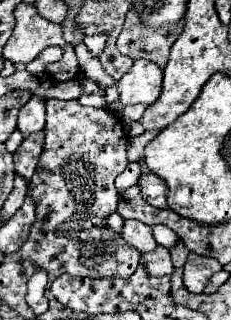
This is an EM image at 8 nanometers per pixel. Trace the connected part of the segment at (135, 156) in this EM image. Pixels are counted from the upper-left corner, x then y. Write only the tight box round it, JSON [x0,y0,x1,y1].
[127,132,157,162]

